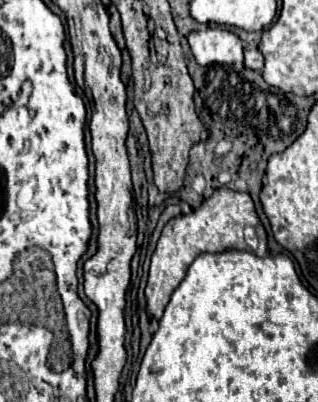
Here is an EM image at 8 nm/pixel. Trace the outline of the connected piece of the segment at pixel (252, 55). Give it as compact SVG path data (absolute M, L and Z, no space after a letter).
M256 48L246 50L244 56L246 56L246 60L244 60L246 68L252 68L252 70L262 70L264 68L264 56L260 54L260 50L256 50Z

